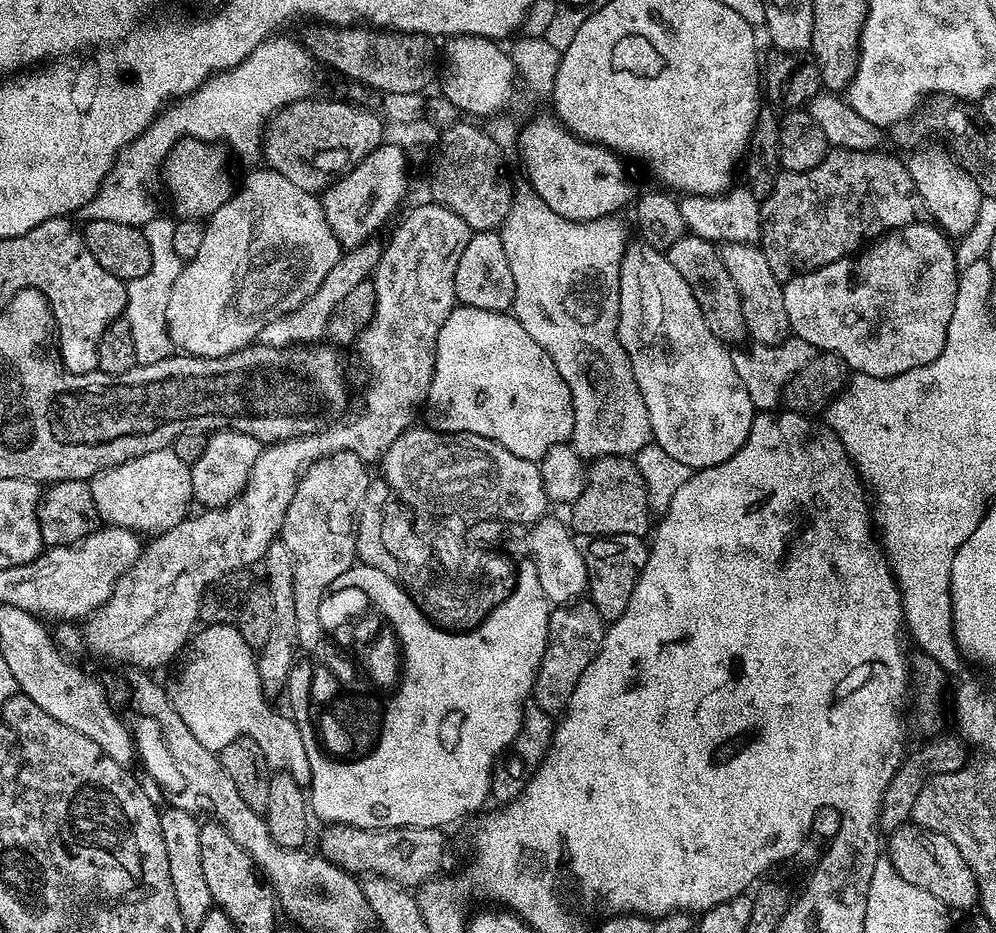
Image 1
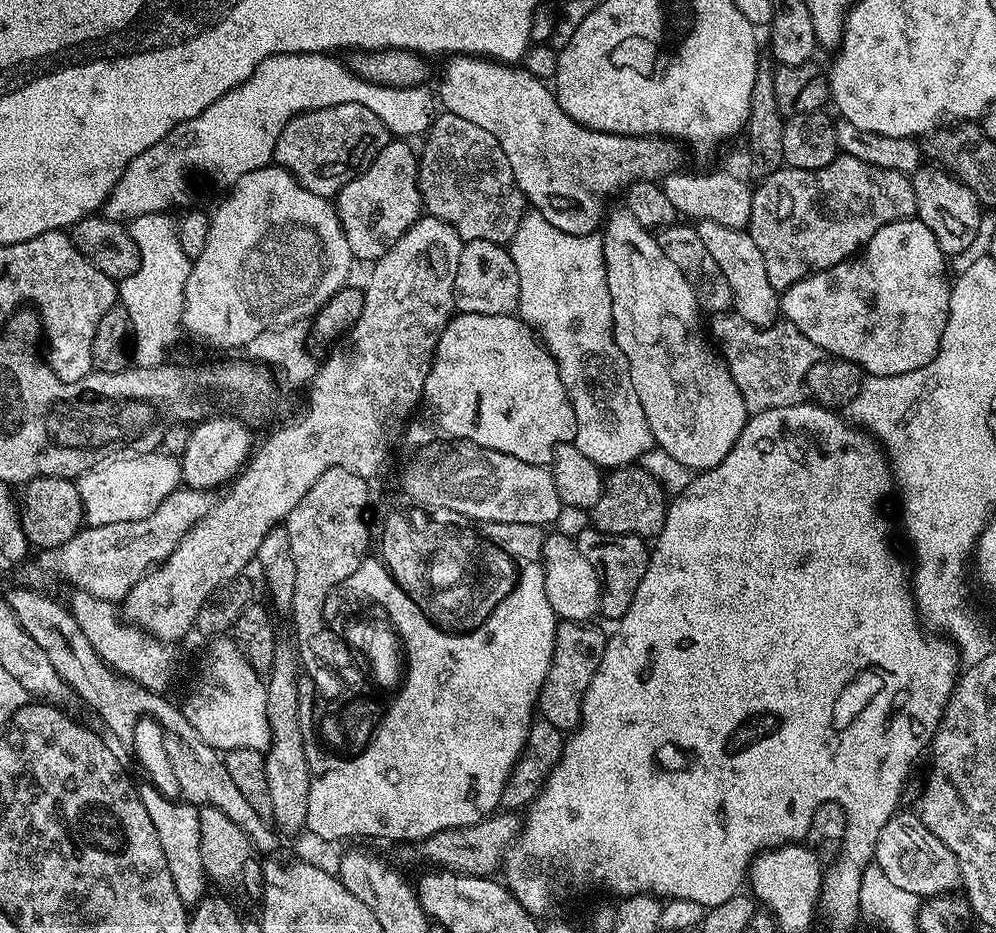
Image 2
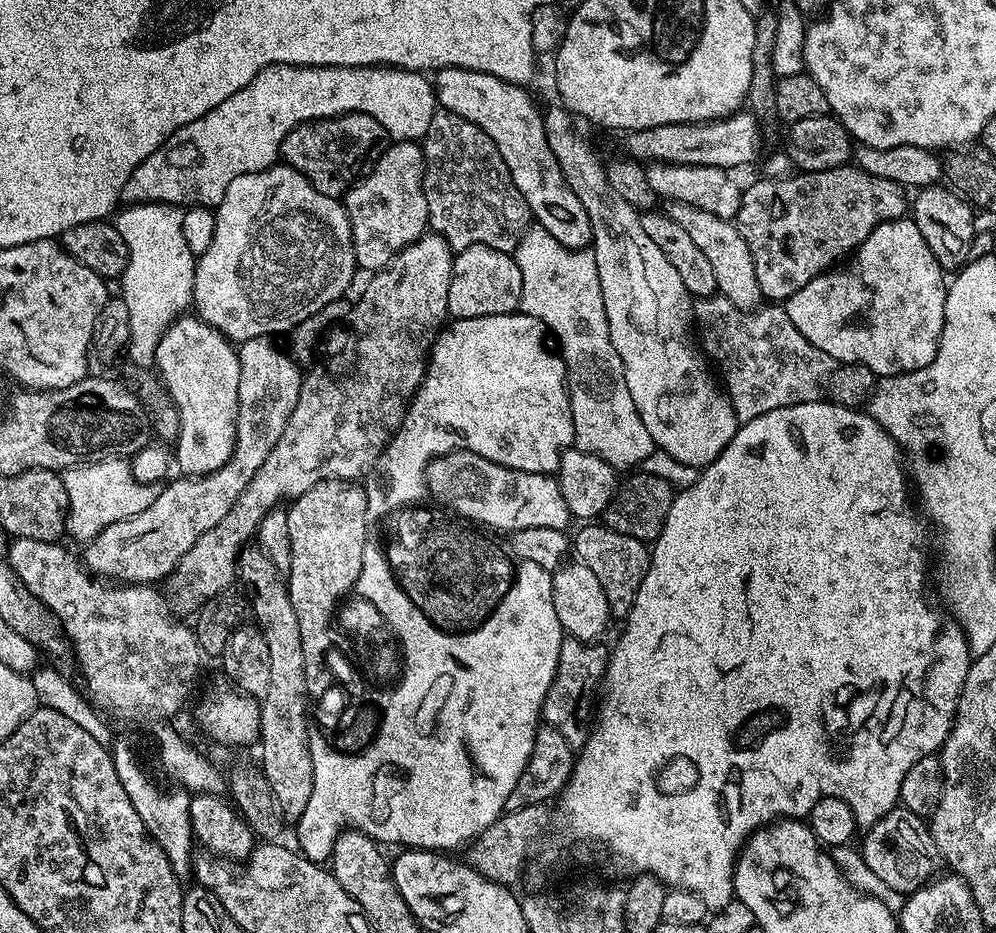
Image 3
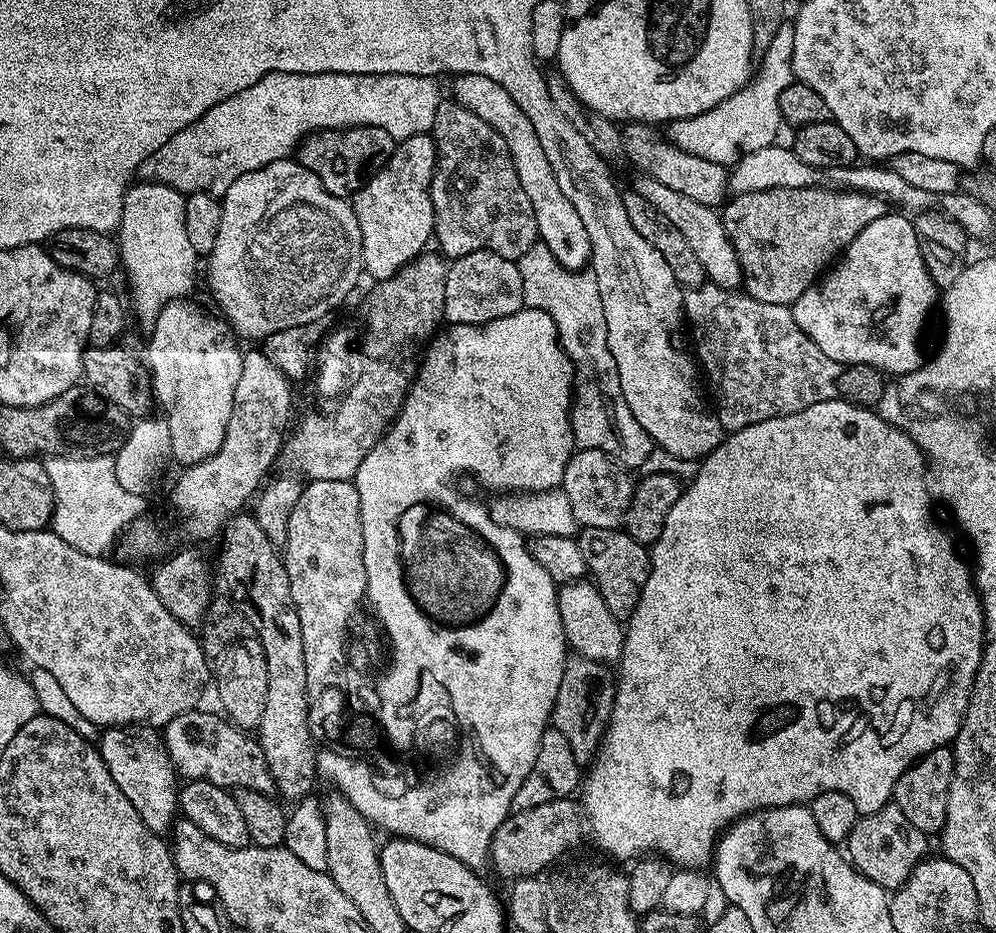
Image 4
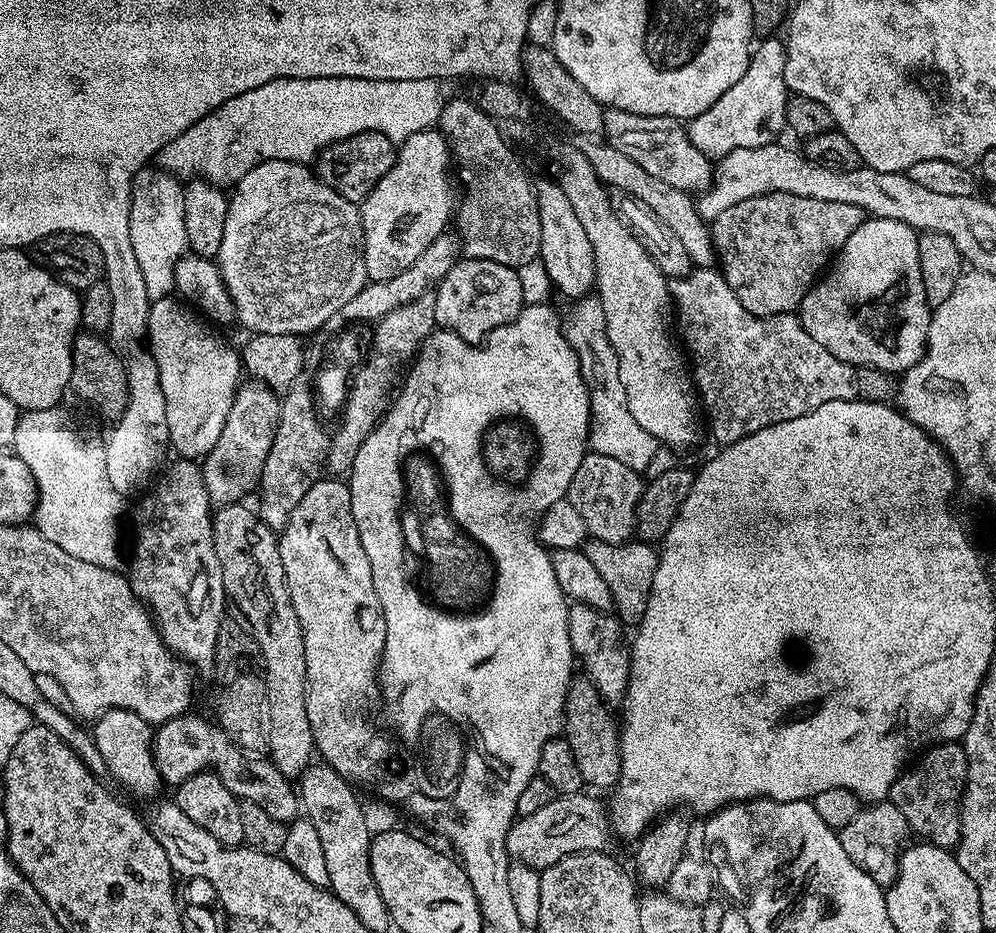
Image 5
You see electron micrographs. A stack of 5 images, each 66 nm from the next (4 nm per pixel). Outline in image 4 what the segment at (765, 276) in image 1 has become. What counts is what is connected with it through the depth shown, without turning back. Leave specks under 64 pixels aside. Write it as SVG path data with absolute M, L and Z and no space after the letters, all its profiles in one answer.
M643 174L637 177L635 192L642 194L642 198L646 198L646 202L654 206L654 210L658 210L660 217L670 222L670 226L674 226L674 230L678 230L682 238L686 238L686 243L689 244L690 250L694 250L698 262L702 262L705 277L720 288L739 289L744 279L742 266L724 229L721 213L710 206L702 206L702 202L694 202L694 198L686 198L670 190L670 186L662 186L662 182L657 182L654 178Z

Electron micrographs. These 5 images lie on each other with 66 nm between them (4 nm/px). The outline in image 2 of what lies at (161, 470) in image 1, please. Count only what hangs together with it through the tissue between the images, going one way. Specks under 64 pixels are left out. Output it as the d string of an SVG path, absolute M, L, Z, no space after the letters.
M163 450L147 452L145 456L125 456L113 458L98 468L91 468L76 480L76 489L82 498L84 507L84 524L89 528L94 526L110 526L110 522L134 522L138 518L146 518L146 514L154 514L158 506L177 488L181 487L181 461L168 455Z

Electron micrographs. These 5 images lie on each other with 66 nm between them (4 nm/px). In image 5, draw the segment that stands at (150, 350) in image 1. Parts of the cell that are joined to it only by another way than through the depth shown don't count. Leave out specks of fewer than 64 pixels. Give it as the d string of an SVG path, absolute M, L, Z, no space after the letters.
M145 166L132 179L130 242L146 280L149 299L155 301L171 295L176 283L175 264L187 253L188 239L183 183L164 169Z

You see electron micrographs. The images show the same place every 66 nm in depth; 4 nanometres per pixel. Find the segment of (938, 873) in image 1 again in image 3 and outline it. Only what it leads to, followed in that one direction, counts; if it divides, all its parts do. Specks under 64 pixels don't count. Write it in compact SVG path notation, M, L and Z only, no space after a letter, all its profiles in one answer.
M892 808L863 835L864 845L859 845L859 854L866 866L870 866L870 870L874 870L874 874L890 886L890 890L911 894L932 880L942 868L942 857L932 837L931 827L925 817L914 814L908 808Z

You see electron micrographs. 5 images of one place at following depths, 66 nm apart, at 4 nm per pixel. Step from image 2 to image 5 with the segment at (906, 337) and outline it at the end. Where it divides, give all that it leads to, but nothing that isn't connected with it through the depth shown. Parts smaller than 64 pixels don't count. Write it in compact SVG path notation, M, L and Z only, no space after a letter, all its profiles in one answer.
M890 218L864 219L862 226L858 226L858 230L854 230L854 234L850 234L850 238L846 238L846 242L841 246L834 263L823 273L822 279L812 285L812 289L806 294L804 301L800 303L798 309L800 325L808 331L810 338L814 338L814 342L818 342L818 346L826 346L826 350L830 350L830 354L834 354L834 358L853 366L867 366L893 374L903 374L909 368L913 368L923 358L927 349L928 327L933 314L933 309L926 298L926 290L922 286L922 266L918 262L919 241L917 229L911 228L908 224L894 222Z

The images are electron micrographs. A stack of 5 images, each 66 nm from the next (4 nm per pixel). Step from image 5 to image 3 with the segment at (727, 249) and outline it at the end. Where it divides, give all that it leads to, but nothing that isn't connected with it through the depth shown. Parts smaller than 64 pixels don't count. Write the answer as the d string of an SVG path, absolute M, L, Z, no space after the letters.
M858 166L831 168L821 172L797 171L779 178L759 179L741 191L734 223L742 238L746 238L746 246L750 246L760 294L768 302L787 302L806 286L806 282L829 271L837 262L855 252L875 228L901 219L910 208L909 197L908 200L904 197L907 196L905 189L899 184L863 172Z

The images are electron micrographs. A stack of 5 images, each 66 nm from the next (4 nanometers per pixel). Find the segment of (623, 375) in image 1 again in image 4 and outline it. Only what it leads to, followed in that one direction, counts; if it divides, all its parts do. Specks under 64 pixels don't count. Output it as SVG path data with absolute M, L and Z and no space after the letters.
M542 242L530 246L530 250L522 254L518 263L522 274L525 305L542 310L550 314L550 318L554 318L556 337L560 339L560 344L572 363L574 373L572 438L575 447L602 450L611 460L615 460L617 464L628 470L643 469L646 458L650 458L654 445L646 434L646 430L638 426L638 418L630 414L630 406L626 406L626 398L622 394L622 386L618 378L618 366L614 362L614 354L610 354L608 349L606 318L602 314L602 298L598 294L598 282L592 277L591 271L563 268Z

